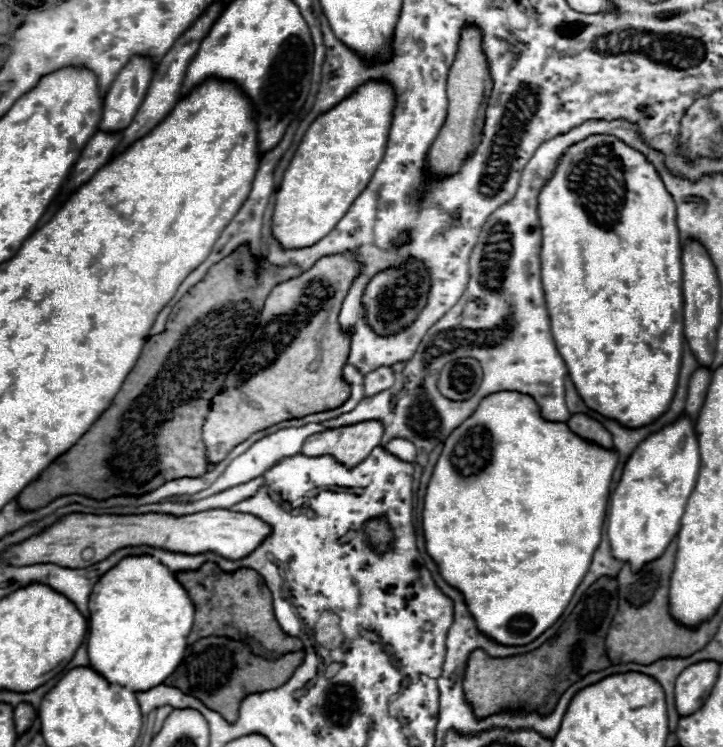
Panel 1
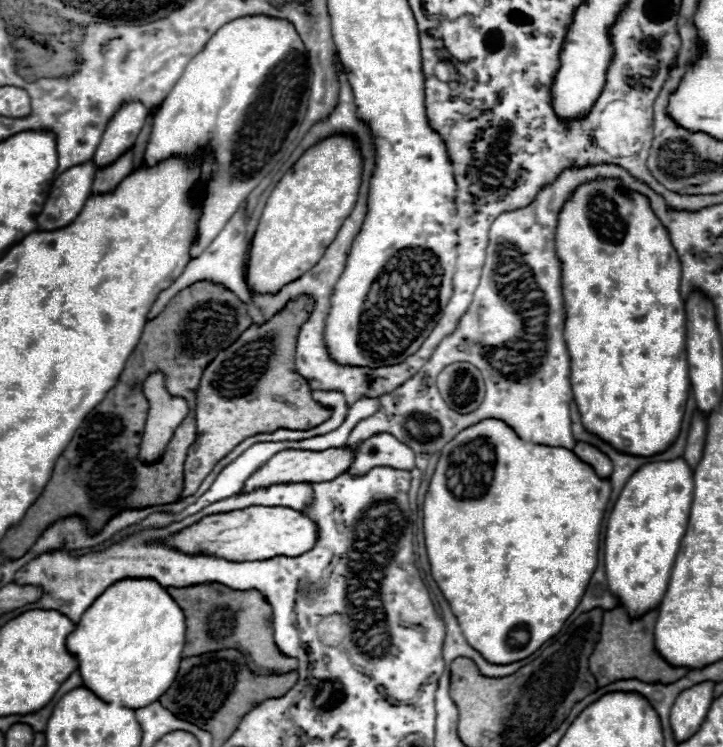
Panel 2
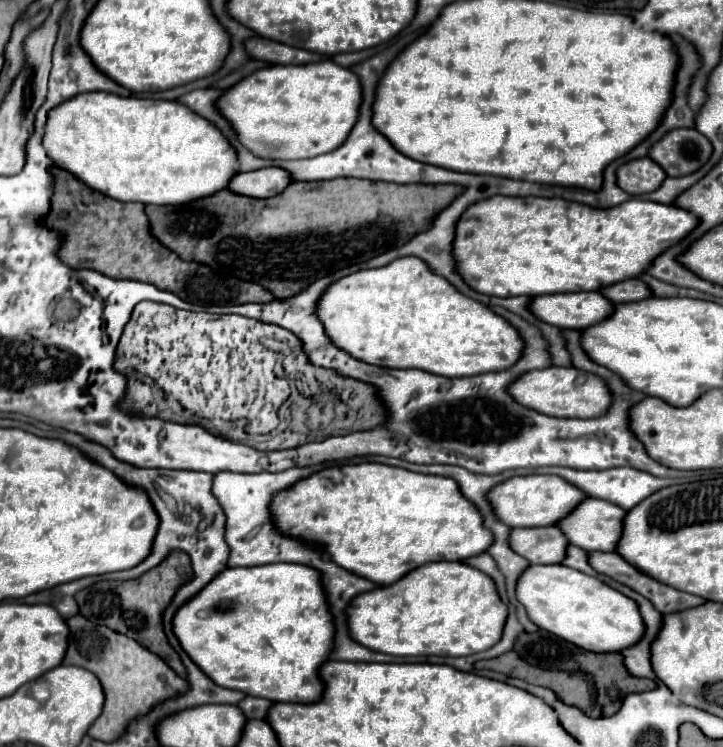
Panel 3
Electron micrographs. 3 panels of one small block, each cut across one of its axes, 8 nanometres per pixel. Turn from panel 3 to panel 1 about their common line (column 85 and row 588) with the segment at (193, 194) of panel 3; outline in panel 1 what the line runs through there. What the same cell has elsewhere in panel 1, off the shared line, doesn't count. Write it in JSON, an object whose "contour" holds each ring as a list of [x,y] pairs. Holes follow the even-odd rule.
{"contour":[[[128,556],[128,560],[120,560],[120,564],[116,564],[116,568],[108,570],[96,584],[96,588],[92,590],[92,596],[90,596],[90,602],[88,602],[88,610],[90,610],[90,632],[88,632],[88,658],[90,658],[90,668],[96,670],[100,676],[104,676],[108,682],[112,684],[118,684],[118,686],[124,686],[124,688],[130,688],[134,692],[146,692],[148,688],[154,688],[154,686],[160,686],[178,666],[180,666],[180,660],[184,658],[184,650],[186,650],[186,638],[192,630],[192,624],[194,624],[194,606],[192,606],[192,600],[188,598],[188,592],[174,580],[174,574],[164,568],[164,564],[160,564],[156,558],[152,556]]]}

